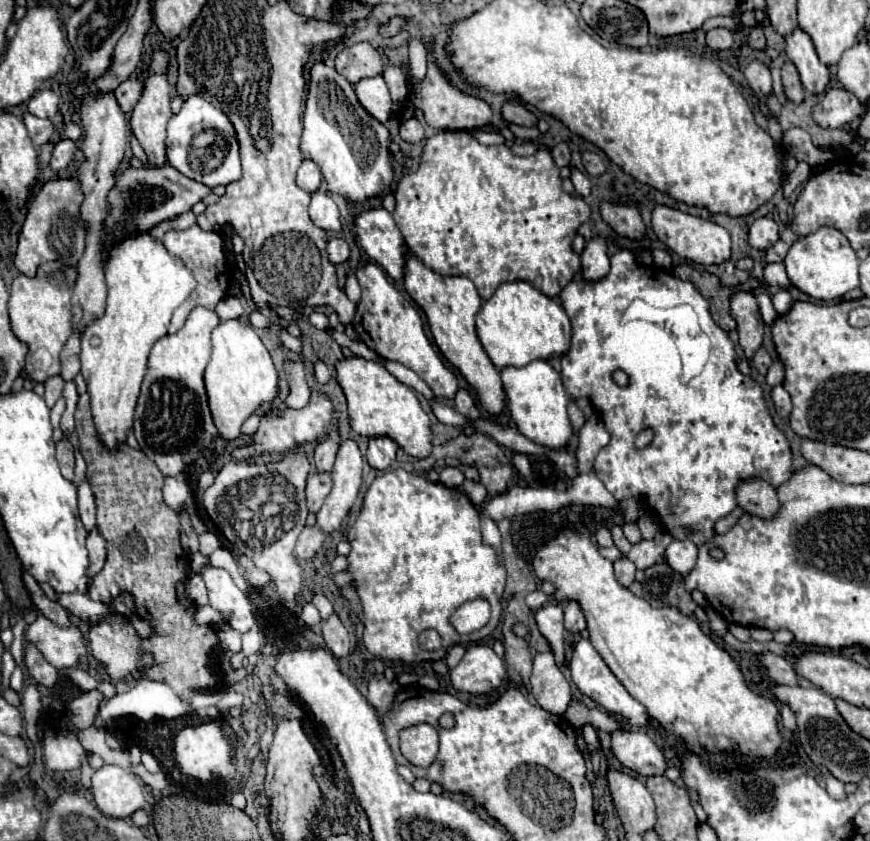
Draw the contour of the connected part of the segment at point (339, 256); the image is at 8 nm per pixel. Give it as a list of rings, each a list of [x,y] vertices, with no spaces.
[[[333,238],[327,244],[327,254],[329,254],[329,260],[333,264],[341,264],[341,262],[345,262],[349,258],[349,246],[347,246],[347,242],[343,238]]]

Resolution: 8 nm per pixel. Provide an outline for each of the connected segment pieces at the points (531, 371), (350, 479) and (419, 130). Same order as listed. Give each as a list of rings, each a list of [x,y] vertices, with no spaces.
[[[533,360],[527,366],[507,366],[501,370],[501,382],[507,396],[507,408],[521,434],[549,448],[561,448],[569,442],[573,430],[567,418],[567,394],[559,372],[547,360]]]
[[[353,440],[341,442],[337,460],[335,460],[335,468],[331,470],[333,488],[331,488],[325,504],[317,512],[315,526],[321,532],[331,534],[331,532],[339,530],[343,518],[347,516],[347,512],[353,506],[355,496],[359,492],[361,468],[363,468],[363,458],[361,458],[357,444]]]
[[[413,116],[409,120],[403,120],[401,122],[401,138],[409,144],[415,144],[415,142],[421,142],[425,138],[425,130],[421,126],[421,122]]]

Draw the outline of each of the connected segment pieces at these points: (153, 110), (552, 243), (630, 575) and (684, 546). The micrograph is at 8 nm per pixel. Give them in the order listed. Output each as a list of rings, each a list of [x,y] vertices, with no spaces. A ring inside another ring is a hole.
[[[167,50],[151,52],[151,64],[149,64],[147,78],[143,80],[141,98],[131,112],[131,130],[137,136],[139,144],[143,146],[143,150],[147,154],[147,160],[153,166],[163,166],[167,162],[167,156],[165,156],[165,126],[171,118],[171,108],[169,108],[171,93],[169,82],[167,82],[167,66],[169,66],[169,52]]]
[[[439,132],[431,138],[427,138],[419,168],[401,178],[397,192],[395,192],[395,198],[397,198],[397,204],[395,204],[395,210],[393,210],[393,218],[395,218],[397,228],[401,230],[401,234],[405,238],[405,244],[411,248],[411,252],[417,258],[421,258],[429,268],[433,268],[435,272],[439,272],[443,276],[467,276],[477,286],[483,300],[491,298],[493,292],[497,290],[497,286],[505,280],[527,280],[533,286],[537,286],[543,294],[557,296],[573,280],[573,276],[581,270],[581,256],[573,250],[571,242],[577,234],[577,228],[589,218],[591,208],[589,208],[589,204],[583,202],[581,196],[571,196],[571,194],[563,192],[559,168],[557,168],[557,164],[553,162],[553,158],[547,150],[537,150],[533,156],[515,156],[505,144],[483,146],[467,132]]]
[[[625,556],[621,560],[615,562],[615,576],[617,576],[617,582],[625,588],[629,588],[635,580],[635,564],[631,564],[631,560],[627,560]]]
[[[673,540],[665,552],[667,564],[681,576],[687,576],[697,562],[697,546],[691,540]]]

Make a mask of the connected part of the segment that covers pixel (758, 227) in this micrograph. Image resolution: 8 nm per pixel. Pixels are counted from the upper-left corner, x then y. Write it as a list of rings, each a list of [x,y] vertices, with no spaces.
[[[757,218],[749,226],[749,244],[759,250],[771,248],[779,240],[779,226],[771,218]]]

